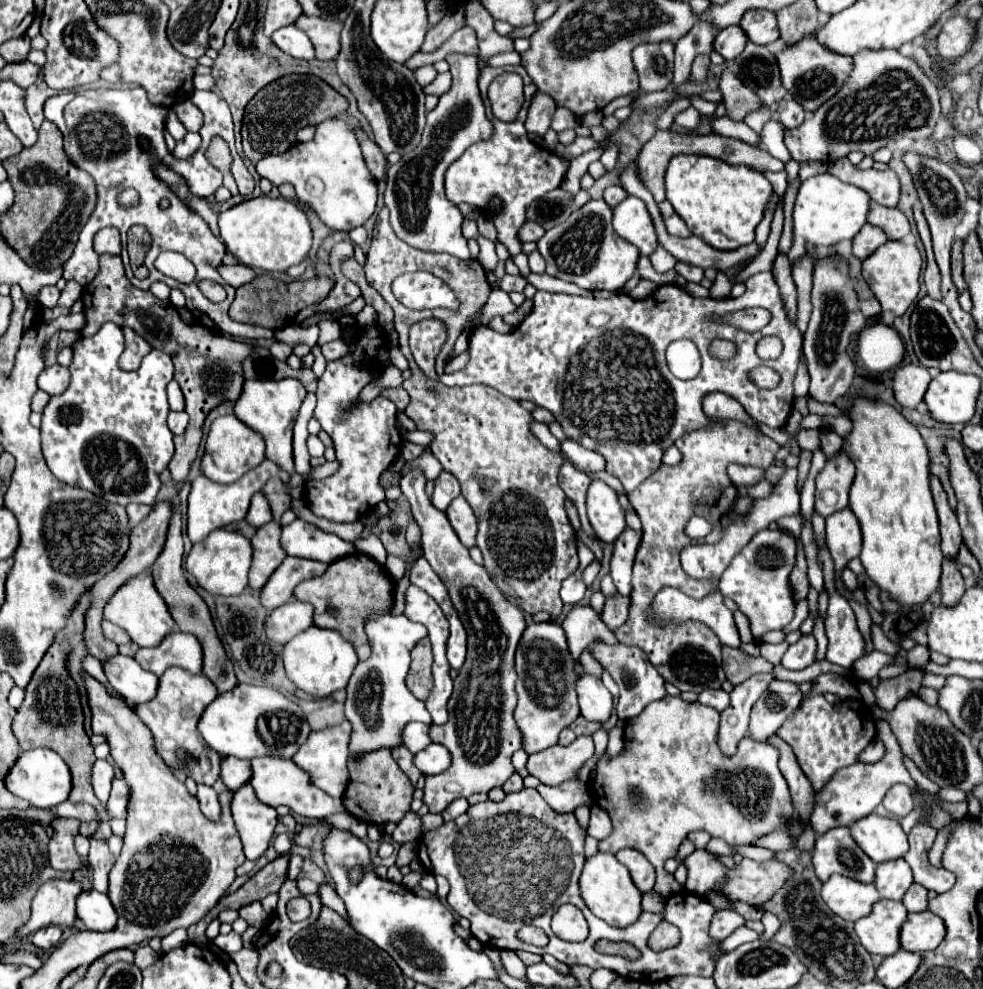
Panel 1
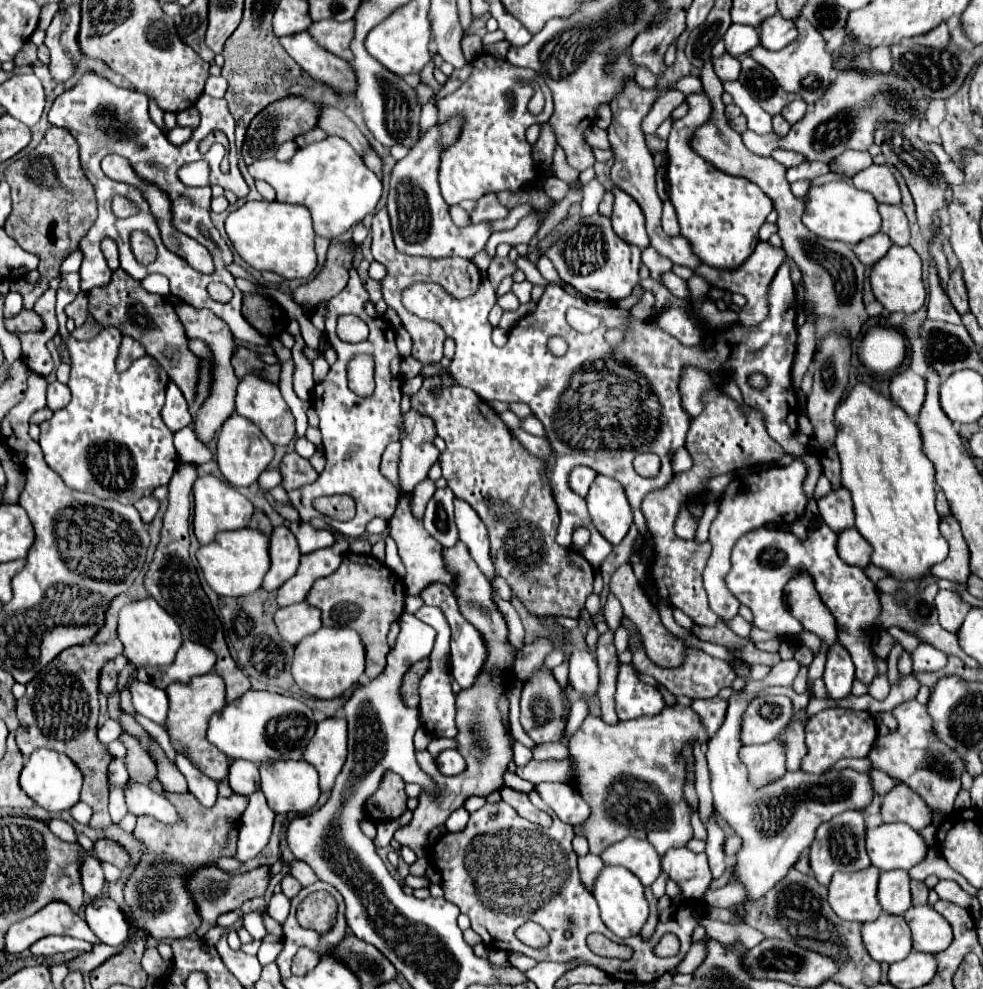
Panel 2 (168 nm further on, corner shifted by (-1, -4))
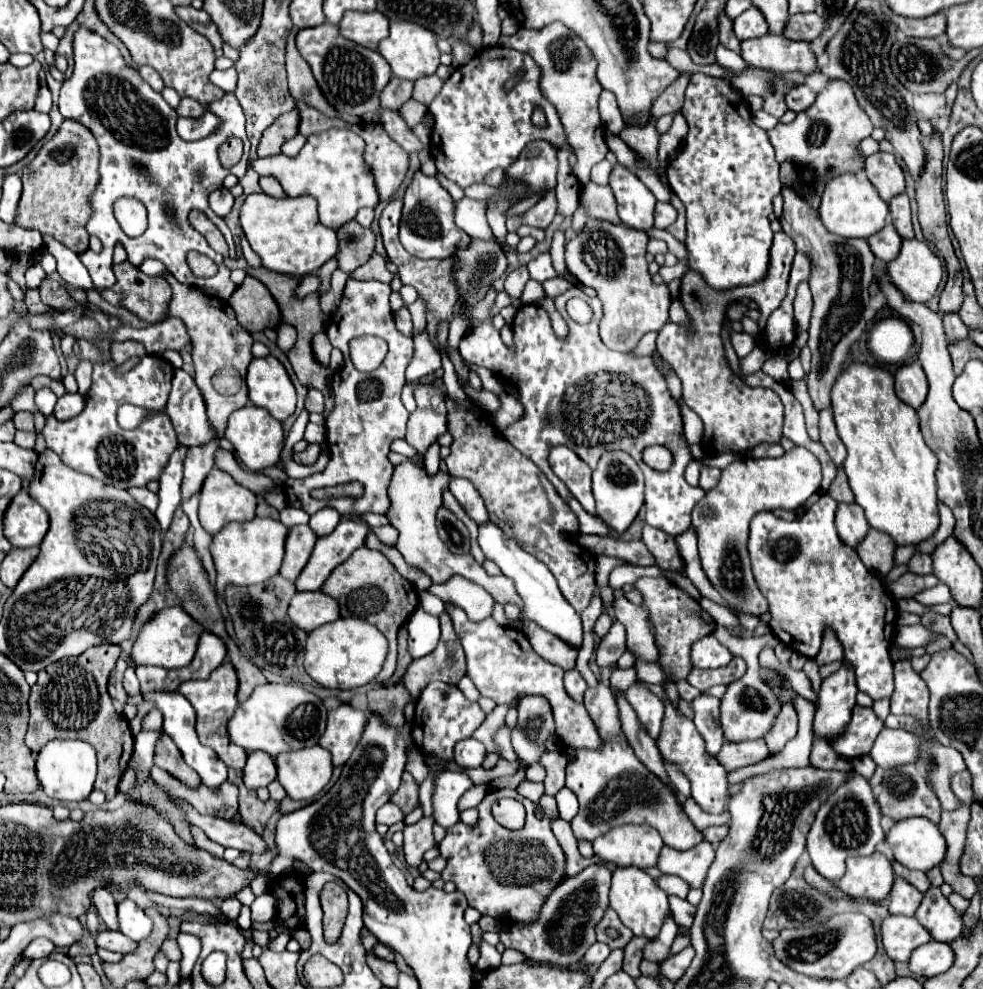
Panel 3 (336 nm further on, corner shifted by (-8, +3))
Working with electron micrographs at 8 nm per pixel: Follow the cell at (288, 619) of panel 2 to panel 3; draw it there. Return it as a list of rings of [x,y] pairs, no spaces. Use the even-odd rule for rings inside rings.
[[[299,591],[289,605],[289,617],[303,631],[313,631],[339,619],[339,603],[323,591]]]

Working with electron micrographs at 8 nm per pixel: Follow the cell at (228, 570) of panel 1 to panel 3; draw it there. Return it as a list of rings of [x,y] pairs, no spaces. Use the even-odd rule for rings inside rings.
[[[253,519],[249,523],[229,523],[225,525],[211,543],[211,555],[215,561],[215,568],[217,572],[215,591],[218,597],[223,596],[225,587],[229,583],[233,585],[257,585],[263,583],[267,579],[271,579],[273,575],[279,573],[279,567],[283,563],[283,555],[285,555],[285,539],[287,539],[287,527],[281,521],[275,519]]]

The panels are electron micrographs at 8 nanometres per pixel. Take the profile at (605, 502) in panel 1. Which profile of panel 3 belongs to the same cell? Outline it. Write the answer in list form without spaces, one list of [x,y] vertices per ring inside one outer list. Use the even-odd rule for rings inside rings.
[[[605,451],[593,469],[593,497],[597,501],[597,515],[621,535],[643,505],[643,473],[635,459],[625,451]]]

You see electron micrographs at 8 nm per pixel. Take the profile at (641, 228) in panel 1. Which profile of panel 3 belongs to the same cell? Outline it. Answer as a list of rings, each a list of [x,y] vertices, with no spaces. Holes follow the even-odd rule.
[[[615,167],[609,177],[609,187],[617,201],[617,213],[623,225],[633,229],[653,227],[655,197],[627,167]]]

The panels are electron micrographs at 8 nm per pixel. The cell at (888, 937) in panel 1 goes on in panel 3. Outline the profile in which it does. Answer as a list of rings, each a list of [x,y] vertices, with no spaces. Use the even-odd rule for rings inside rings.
[[[889,915],[881,927],[881,939],[893,961],[909,961],[913,949],[929,943],[931,935],[915,917]]]

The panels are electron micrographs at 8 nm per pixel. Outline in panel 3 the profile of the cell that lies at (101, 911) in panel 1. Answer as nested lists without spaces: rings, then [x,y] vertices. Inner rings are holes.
[[[131,899],[121,901],[119,905],[119,929],[123,935],[131,937],[133,941],[143,941],[151,933],[153,921],[143,913],[141,907],[137,907]]]

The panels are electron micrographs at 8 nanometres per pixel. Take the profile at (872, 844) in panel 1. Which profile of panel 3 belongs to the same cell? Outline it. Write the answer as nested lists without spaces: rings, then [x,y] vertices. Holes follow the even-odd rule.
[[[909,817],[897,821],[891,827],[887,841],[891,845],[895,861],[919,871],[937,867],[947,851],[947,843],[941,831],[925,817]]]

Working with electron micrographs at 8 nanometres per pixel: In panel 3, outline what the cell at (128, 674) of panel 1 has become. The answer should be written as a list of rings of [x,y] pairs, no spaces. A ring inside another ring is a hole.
[[[149,693],[149,695],[143,695],[145,701],[153,701],[157,705],[157,709],[163,713],[165,721],[163,721],[163,731],[175,741],[175,745],[179,747],[179,751],[183,753],[183,759],[189,767],[193,767],[201,781],[207,785],[207,787],[217,787],[219,783],[223,783],[227,779],[227,765],[221,763],[221,759],[215,755],[215,751],[211,747],[205,747],[199,743],[199,737],[195,733],[195,709],[193,705],[181,695],[181,693]]]

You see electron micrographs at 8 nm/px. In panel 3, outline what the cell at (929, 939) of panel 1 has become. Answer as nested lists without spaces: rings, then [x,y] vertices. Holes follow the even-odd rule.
[[[931,887],[925,893],[915,917],[935,941],[951,943],[963,931],[961,915],[953,909],[953,905],[947,901],[947,897],[943,897],[941,889],[937,887]]]

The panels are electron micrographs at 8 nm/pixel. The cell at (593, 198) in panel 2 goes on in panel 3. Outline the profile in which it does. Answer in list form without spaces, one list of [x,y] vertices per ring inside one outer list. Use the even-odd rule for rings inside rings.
[[[541,253],[539,257],[531,259],[531,261],[527,263],[527,271],[529,271],[531,279],[535,279],[535,281],[539,281],[539,283],[557,277],[557,271],[555,271],[553,265],[551,265],[551,255],[549,255],[549,253]]]

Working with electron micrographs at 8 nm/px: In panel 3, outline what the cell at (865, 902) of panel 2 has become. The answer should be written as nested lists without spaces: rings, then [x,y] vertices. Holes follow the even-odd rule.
[[[875,851],[869,857],[847,859],[847,871],[839,879],[839,887],[851,897],[881,901],[889,897],[893,881],[895,873],[891,861],[883,853]]]

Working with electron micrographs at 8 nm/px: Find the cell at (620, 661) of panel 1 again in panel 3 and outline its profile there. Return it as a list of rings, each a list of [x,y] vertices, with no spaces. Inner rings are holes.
[[[631,685],[627,689],[627,701],[635,709],[637,719],[645,727],[645,731],[653,739],[657,739],[661,719],[663,719],[663,701],[659,701],[653,693],[649,693],[645,687],[639,685]]]

